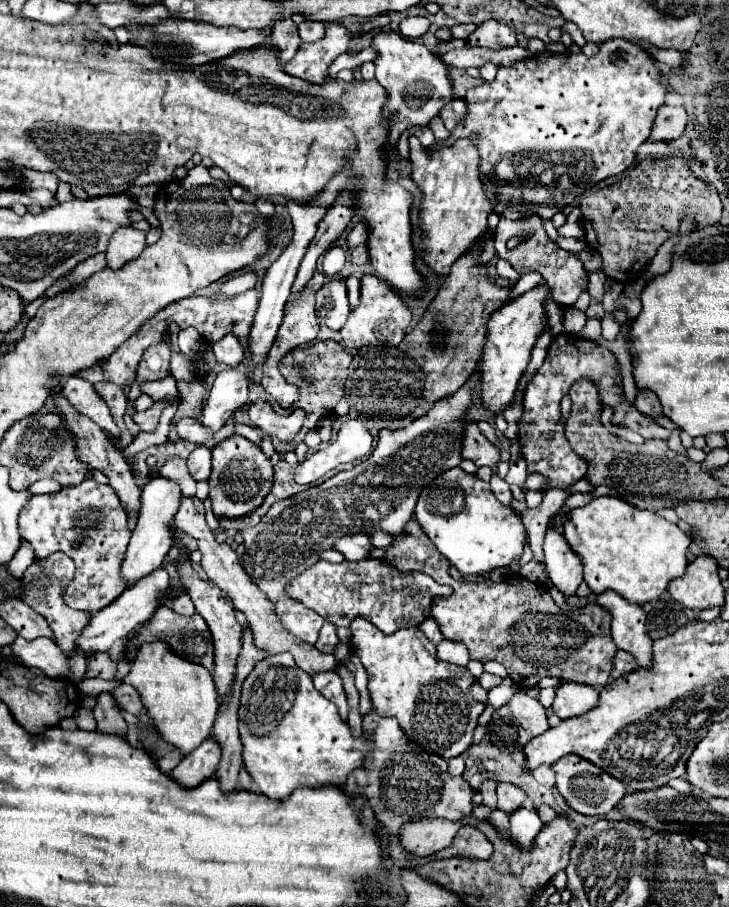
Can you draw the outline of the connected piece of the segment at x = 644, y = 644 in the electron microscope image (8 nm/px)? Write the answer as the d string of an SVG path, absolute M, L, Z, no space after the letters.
M605 591L595 597L595 603L607 609L613 617L611 635L619 649L635 655L641 667L651 665L651 639L645 627L645 613L639 605L625 601L615 591Z

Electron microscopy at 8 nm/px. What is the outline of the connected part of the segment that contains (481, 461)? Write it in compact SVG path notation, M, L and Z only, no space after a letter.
M467 423L463 437L463 459L471 459L477 467L497 467L501 461L501 451L479 431L477 423Z

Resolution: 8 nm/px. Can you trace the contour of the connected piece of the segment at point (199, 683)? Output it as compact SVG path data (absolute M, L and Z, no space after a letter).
M141 643L131 663L131 671L123 677L123 681L139 691L157 731L183 755L199 747L211 735L219 707L219 695L215 691L213 677L205 667L173 655L167 643Z

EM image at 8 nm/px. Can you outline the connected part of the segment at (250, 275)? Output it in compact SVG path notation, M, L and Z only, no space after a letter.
M253 271L235 275L235 277L231 277L229 281L223 283L223 287L221 287L221 295L227 295L227 297L239 295L239 293L243 293L243 291L255 287L257 281L259 281L259 277L257 277L257 273L253 273Z

